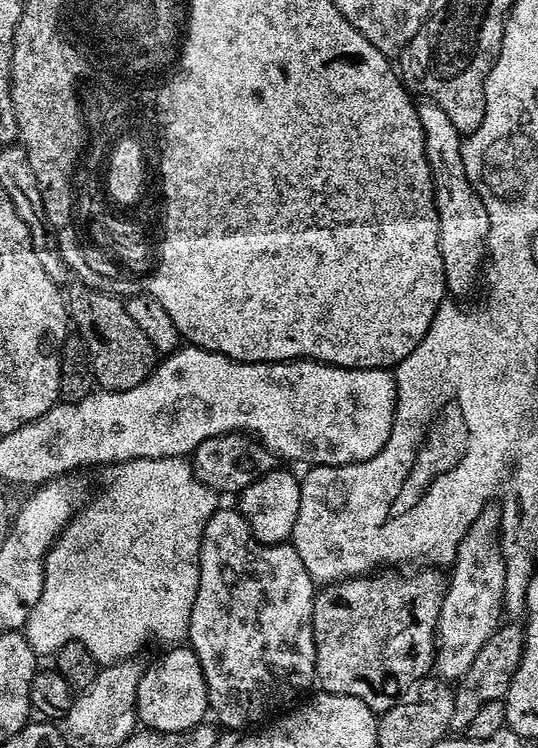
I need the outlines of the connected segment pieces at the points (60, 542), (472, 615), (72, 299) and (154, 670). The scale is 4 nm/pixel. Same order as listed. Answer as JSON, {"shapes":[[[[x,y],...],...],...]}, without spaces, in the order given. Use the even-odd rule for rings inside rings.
{"shapes":[[[[166,456],[164,458],[142,458],[141,460],[125,460],[113,467],[104,484],[104,489],[97,494],[96,500],[89,499],[84,507],[68,521],[56,541],[53,542],[44,557],[44,589],[34,606],[30,610],[30,618],[24,623],[22,629],[28,637],[28,644],[37,652],[39,657],[56,653],[66,642],[77,640],[90,650],[97,665],[107,666],[135,657],[135,652],[153,636],[156,640],[165,640],[165,645],[172,646],[183,641],[188,635],[188,623],[194,606],[194,598],[198,594],[200,585],[200,553],[204,543],[206,521],[212,518],[214,493],[204,483],[197,480],[196,473],[192,471],[191,463],[183,456]]],[[[499,503],[488,504],[482,514],[474,518],[456,548],[456,558],[450,568],[452,576],[450,572],[436,627],[434,672],[445,682],[461,680],[477,657],[478,650],[496,633],[502,623],[506,566],[503,565],[500,549],[500,514]]],[[[83,282],[74,284],[66,292],[68,314],[75,331],[84,340],[84,345],[88,351],[88,361],[92,367],[93,381],[105,392],[121,392],[138,386],[152,373],[152,369],[158,363],[158,353],[150,344],[150,339],[142,334],[137,323],[127,314],[127,306],[121,297],[114,296],[110,292],[99,292],[98,289]]],[[[172,646],[167,651],[161,660],[141,671],[136,691],[136,715],[143,727],[159,732],[185,732],[209,715],[207,680],[191,647]]]]}

